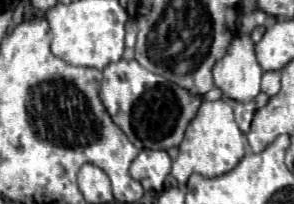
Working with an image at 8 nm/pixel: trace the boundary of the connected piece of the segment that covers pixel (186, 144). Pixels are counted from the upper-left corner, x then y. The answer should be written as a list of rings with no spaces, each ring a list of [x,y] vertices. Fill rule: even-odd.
[[[219,99],[219,101],[203,101],[199,107],[199,113],[191,119],[185,137],[179,145],[179,155],[173,161],[173,171],[171,175],[183,185],[189,175],[199,173],[205,177],[217,177],[223,173],[229,173],[245,155],[245,135],[241,133],[241,129],[235,123],[233,117],[233,109],[231,105],[227,105],[227,101]]]

